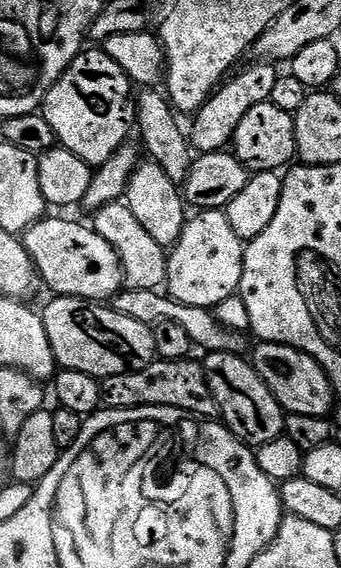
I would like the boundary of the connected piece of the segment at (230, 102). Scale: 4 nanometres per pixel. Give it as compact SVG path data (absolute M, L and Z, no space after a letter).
M256 64L253 70L244 70L237 78L229 77L204 103L204 107L196 111L190 132L190 146L200 154L215 154L229 145L238 128L242 124L242 116L250 112L258 104L269 101L273 97L272 89L276 86L277 67L272 64Z

